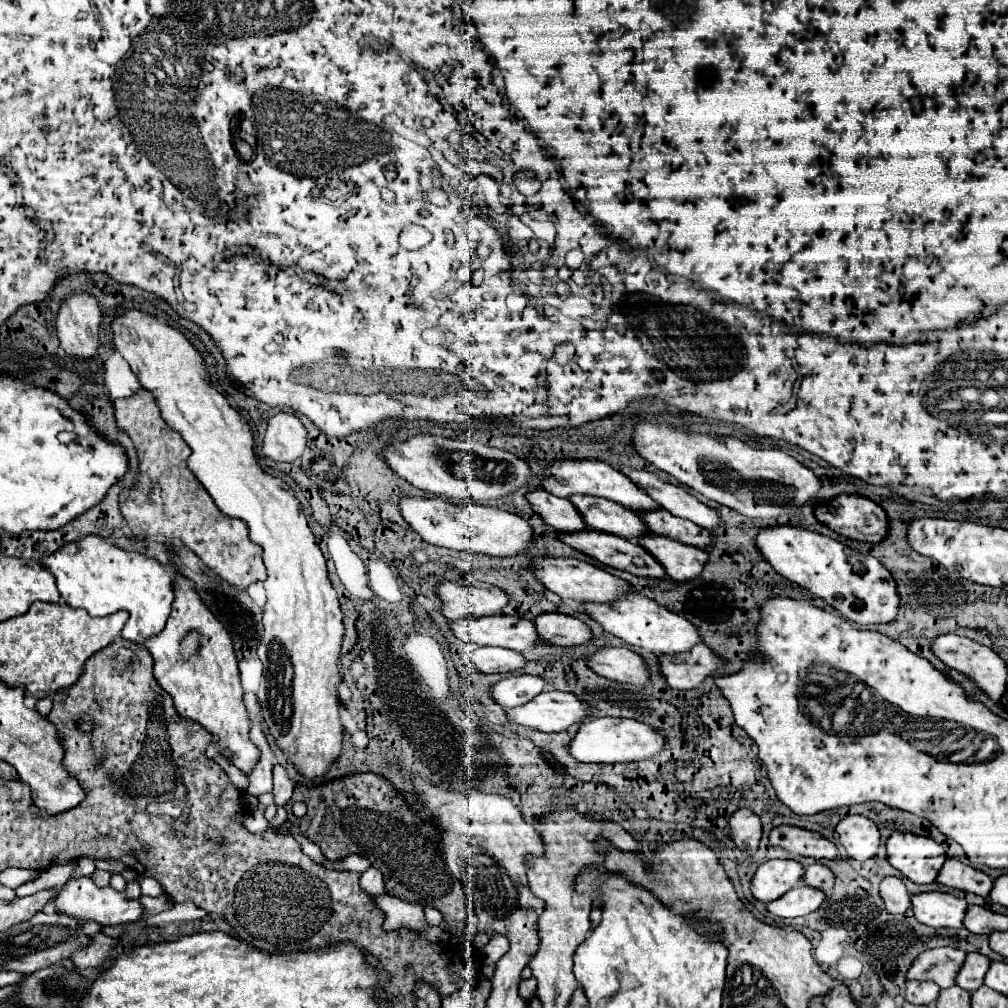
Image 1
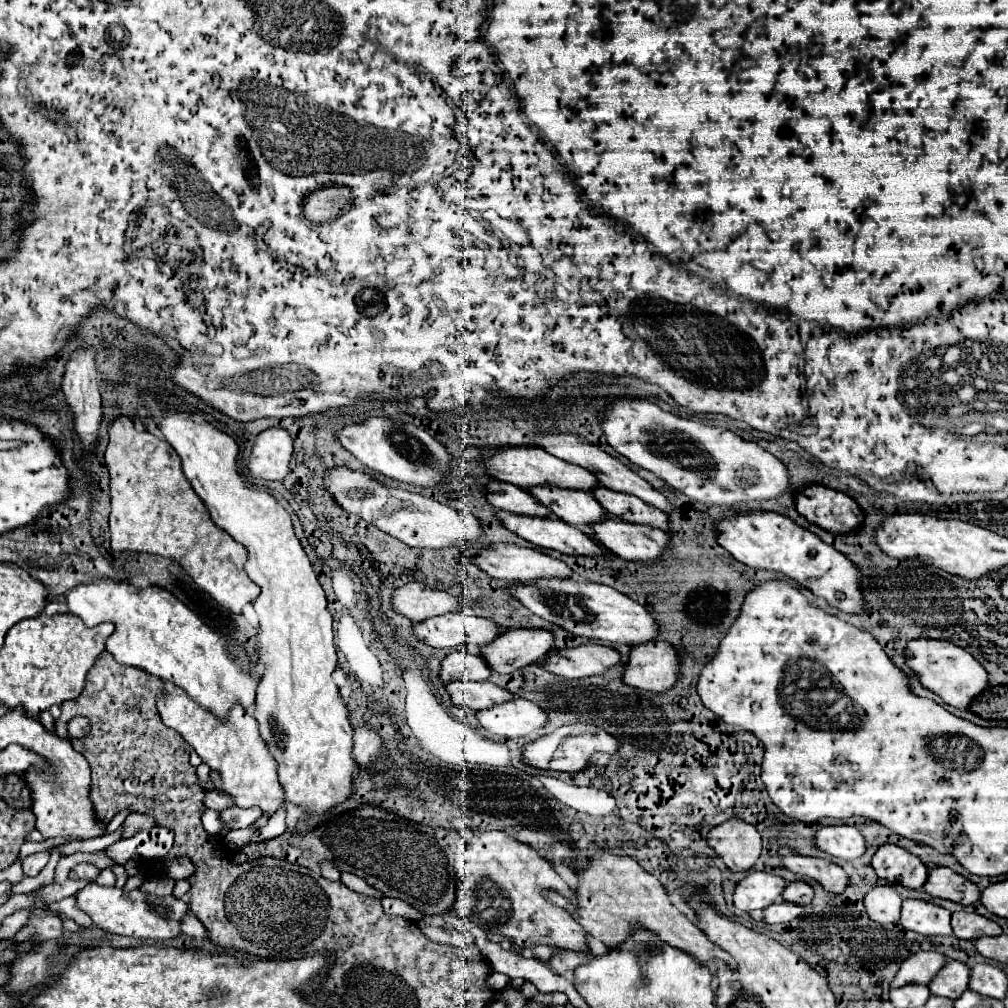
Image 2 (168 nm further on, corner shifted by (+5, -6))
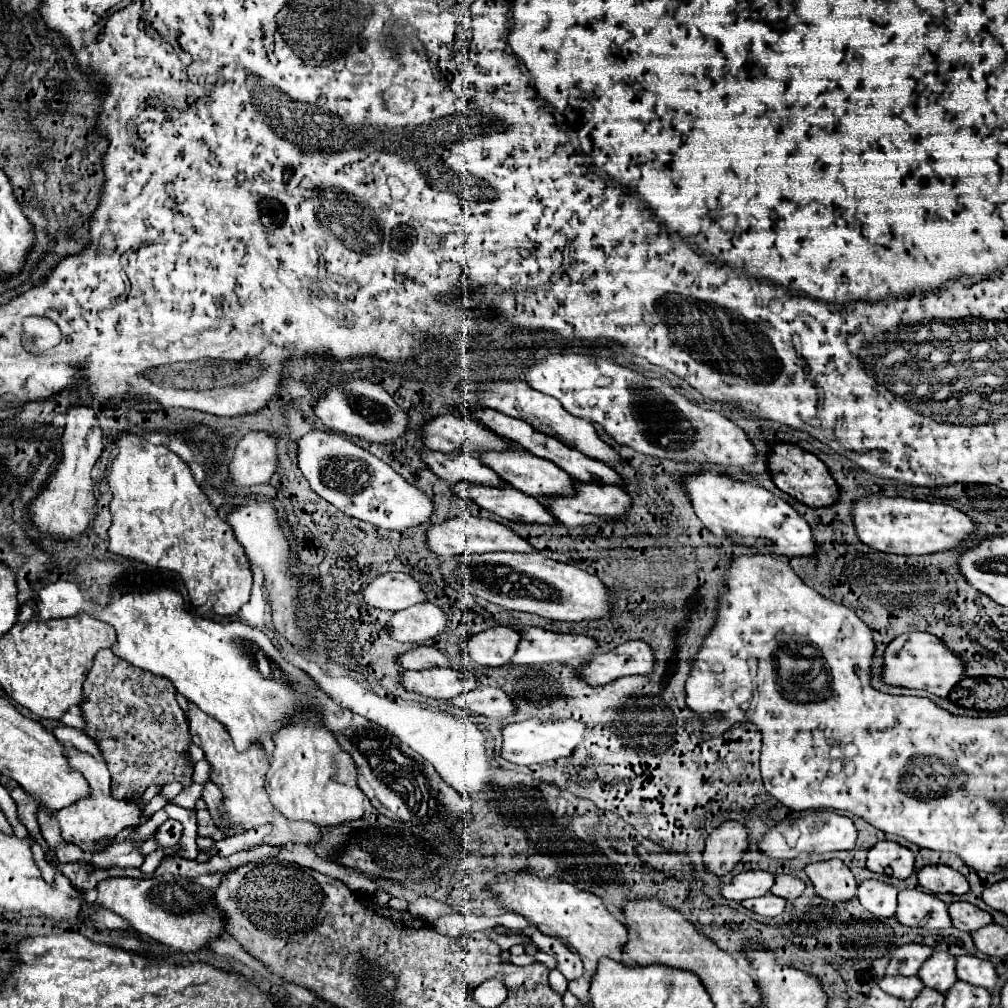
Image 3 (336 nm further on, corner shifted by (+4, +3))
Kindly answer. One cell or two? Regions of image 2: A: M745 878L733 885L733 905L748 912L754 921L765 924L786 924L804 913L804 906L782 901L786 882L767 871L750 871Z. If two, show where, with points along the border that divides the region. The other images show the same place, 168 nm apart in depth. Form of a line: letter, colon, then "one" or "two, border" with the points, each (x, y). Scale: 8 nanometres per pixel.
A: two, border (781, 900), (764, 907), (748, 912)

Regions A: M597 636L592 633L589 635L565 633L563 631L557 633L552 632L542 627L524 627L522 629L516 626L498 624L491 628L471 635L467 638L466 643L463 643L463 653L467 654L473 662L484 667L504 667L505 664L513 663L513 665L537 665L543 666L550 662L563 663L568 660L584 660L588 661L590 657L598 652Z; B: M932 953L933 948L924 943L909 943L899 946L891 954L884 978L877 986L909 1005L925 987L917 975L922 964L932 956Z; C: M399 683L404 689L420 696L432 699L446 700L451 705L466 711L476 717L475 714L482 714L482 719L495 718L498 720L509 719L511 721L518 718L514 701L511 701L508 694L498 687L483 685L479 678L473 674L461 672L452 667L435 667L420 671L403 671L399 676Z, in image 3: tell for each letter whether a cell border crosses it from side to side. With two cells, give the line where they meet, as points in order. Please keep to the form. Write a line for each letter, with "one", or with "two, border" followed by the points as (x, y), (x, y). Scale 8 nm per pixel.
A: two, border (520, 629), (520, 640), (509, 660), (510, 662)
B: two, border (885, 975), (901, 974), (916, 975)
C: two, border (481, 684), (473, 689), (463, 691), (448, 701)

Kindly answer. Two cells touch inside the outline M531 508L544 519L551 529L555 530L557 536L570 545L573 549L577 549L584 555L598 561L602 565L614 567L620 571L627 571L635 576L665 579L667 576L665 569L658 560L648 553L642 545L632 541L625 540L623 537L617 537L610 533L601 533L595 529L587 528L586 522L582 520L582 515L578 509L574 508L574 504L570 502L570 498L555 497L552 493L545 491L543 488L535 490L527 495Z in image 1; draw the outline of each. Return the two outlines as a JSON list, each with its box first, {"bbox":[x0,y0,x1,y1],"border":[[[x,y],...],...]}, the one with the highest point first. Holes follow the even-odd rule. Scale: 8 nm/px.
[{"bbox":[527,488,587,533],"border":[[[543,488],[527,495],[531,508],[544,519],[555,532],[578,533],[587,528],[586,522],[570,498],[555,497]]]},{"bbox":[556,528,667,579],"border":[[[586,528],[584,531],[578,531],[578,533],[574,534],[560,532],[556,534],[564,543],[570,545],[573,549],[581,551],[581,553],[596,560],[596,562],[598,561],[598,563],[602,565],[614,567],[614,569],[619,569],[620,571],[627,571],[634,575],[636,579],[640,577],[665,579],[667,576],[662,564],[639,543],[625,540],[623,537],[617,537],[610,533],[601,533],[590,528]]]}]

